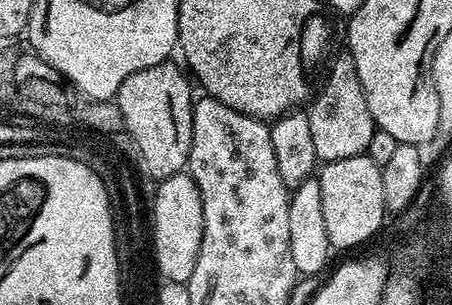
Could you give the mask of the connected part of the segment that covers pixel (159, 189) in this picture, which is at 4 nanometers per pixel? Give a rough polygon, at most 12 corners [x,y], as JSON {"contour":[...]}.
{"contour":[[159,179],[152,248],[164,282],[187,283],[202,248],[202,196]]}

